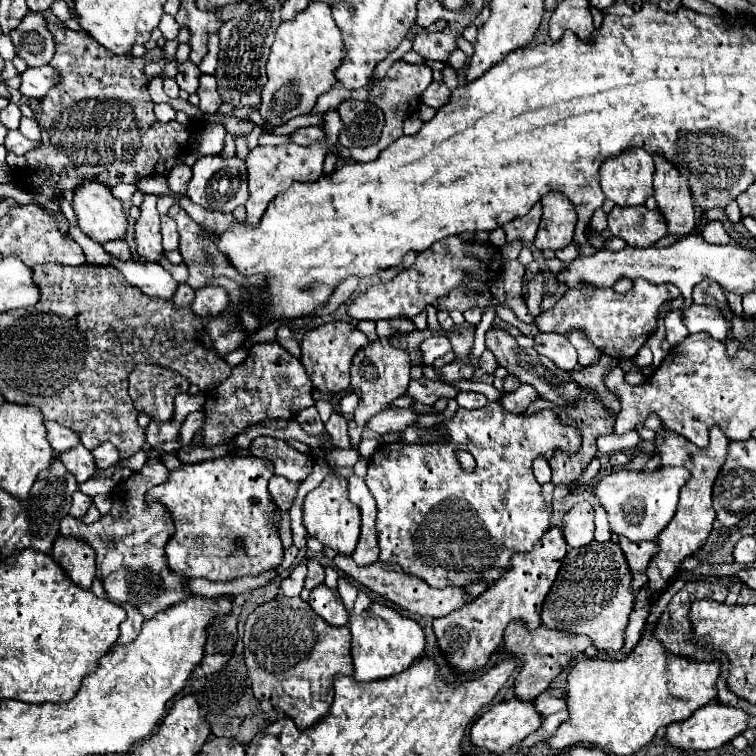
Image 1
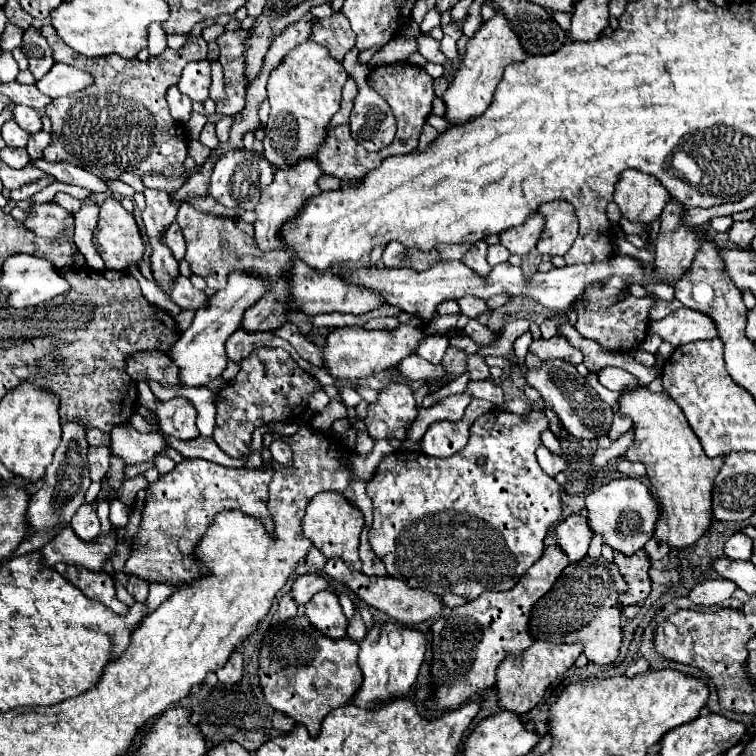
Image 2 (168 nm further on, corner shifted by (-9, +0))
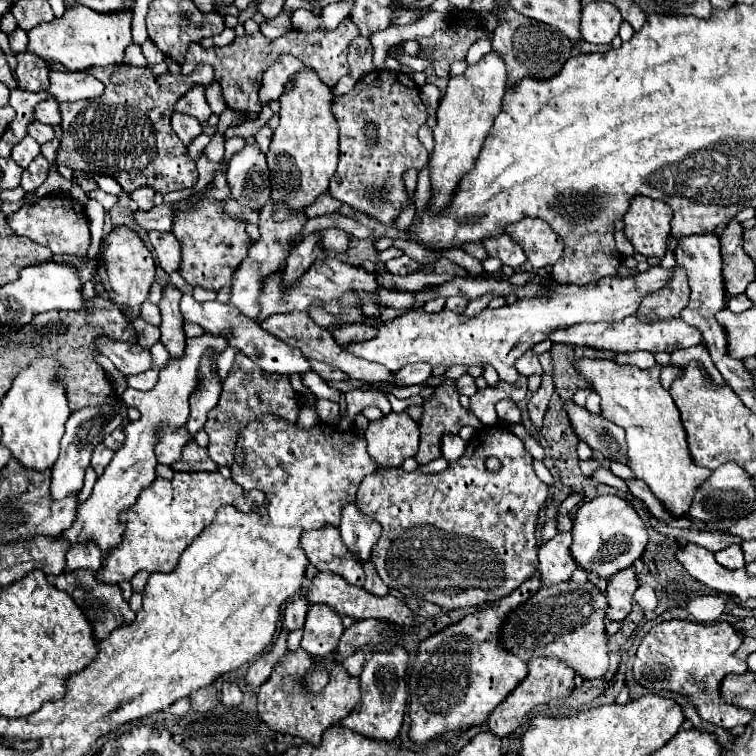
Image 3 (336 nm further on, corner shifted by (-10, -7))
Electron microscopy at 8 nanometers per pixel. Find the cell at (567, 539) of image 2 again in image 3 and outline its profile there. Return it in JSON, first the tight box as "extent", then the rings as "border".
{"extent":[537,533,577,587],"border":[[[557,533],[551,541],[539,547],[537,575],[543,587],[551,587],[571,579],[577,565],[569,553],[569,545],[571,545],[571,533]]]}

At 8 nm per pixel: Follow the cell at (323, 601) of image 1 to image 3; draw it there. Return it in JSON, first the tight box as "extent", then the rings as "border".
{"extent":[301,605,343,657],"border":[[[311,605],[303,627],[301,647],[313,657],[327,657],[335,651],[343,635],[341,617],[327,605]]]}

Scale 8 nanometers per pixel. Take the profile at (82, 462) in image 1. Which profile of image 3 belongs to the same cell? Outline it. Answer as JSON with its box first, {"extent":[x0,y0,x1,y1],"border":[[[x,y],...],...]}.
{"extent":[91,443,113,475],"border":[[[99,443],[93,451],[93,457],[91,457],[91,467],[97,471],[97,475],[101,475],[105,471],[105,467],[109,465],[109,461],[113,459],[113,451],[103,447],[103,443]]]}

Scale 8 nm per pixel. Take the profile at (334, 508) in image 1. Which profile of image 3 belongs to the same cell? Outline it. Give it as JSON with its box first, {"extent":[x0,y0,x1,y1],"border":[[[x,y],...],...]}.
{"extent":[301,527,363,587],"border":[[[323,527],[317,531],[307,531],[301,537],[301,547],[309,563],[317,571],[331,571],[341,575],[347,583],[363,587],[361,563],[351,555],[351,551],[341,541],[337,527]]]}

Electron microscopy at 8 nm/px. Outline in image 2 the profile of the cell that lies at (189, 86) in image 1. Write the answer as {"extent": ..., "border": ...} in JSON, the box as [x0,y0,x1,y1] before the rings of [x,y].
{"extent":[178,60,210,102],"border":[[[208,60],[186,64],[182,78],[178,82],[178,90],[196,102],[204,102],[206,98],[210,98],[210,64],[208,64]]]}

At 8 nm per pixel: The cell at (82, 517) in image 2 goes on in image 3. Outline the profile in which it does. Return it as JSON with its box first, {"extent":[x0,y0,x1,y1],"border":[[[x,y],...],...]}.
{"extent":[67,543,101,571],"border":[[[77,543],[67,551],[67,571],[75,569],[91,569],[97,571],[101,567],[101,551],[95,543]]]}

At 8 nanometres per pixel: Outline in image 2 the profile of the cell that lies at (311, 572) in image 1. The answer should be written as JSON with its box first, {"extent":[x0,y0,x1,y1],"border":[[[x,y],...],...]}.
{"extent":[292,574,328,604],"border":[[[304,574],[296,578],[292,586],[292,594],[298,604],[306,604],[316,592],[326,588],[328,588],[328,580],[322,574]]]}

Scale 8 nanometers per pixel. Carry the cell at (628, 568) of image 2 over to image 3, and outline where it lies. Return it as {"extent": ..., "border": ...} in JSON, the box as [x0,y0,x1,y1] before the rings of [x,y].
{"extent":[605,567,639,621],"border":[[[633,567],[623,569],[609,579],[609,585],[605,591],[607,603],[609,603],[607,605],[607,619],[609,621],[623,621],[629,615],[631,605],[633,605],[631,597],[637,587],[639,587],[639,581],[635,577]]]}

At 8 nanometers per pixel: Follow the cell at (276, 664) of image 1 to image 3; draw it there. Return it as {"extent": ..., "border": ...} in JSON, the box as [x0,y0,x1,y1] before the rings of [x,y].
{"extent":[257,649,361,745],"border":[[[297,649],[295,653],[285,653],[285,657],[275,665],[271,677],[261,685],[257,693],[257,711],[271,731],[299,737],[309,745],[319,745],[323,733],[329,727],[341,723],[341,719],[345,719],[353,711],[353,707],[361,699],[361,689],[359,679],[349,677],[343,665],[335,665],[331,661],[319,661],[331,673],[329,683],[319,693],[305,691],[301,687],[301,677],[313,665],[313,661],[315,659],[301,649]]]}

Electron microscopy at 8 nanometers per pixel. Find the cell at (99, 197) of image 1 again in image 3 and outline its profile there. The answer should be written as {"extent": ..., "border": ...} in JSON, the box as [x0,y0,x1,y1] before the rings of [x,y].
{"extent":[101,227,155,319],"border":[[[115,227],[109,237],[103,241],[103,251],[101,251],[101,283],[109,295],[109,299],[119,307],[125,309],[127,319],[139,317],[141,305],[149,297],[149,289],[155,281],[155,261],[151,251],[143,245],[143,241],[129,231],[127,227]]]}

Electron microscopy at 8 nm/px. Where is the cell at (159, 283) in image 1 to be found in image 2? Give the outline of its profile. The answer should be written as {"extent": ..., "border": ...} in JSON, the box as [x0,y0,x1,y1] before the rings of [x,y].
{"extent":[170,276,206,310],"border":[[[178,276],[178,280],[174,280],[174,288],[170,288],[170,300],[176,302],[180,308],[196,310],[204,306],[206,294],[196,290],[186,276]]]}

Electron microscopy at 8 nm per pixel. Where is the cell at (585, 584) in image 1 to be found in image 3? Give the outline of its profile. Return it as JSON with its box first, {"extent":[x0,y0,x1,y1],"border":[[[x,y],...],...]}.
{"extent":[499,581,609,679],"border":[[[567,581],[553,587],[541,587],[535,595],[507,615],[501,627],[499,645],[525,663],[535,657],[559,659],[561,663],[573,667],[573,671],[583,679],[599,679],[609,667],[607,635],[603,623],[605,609],[605,593],[599,593],[591,583],[577,587],[577,583]]]}

